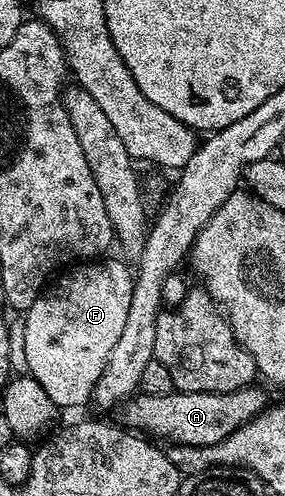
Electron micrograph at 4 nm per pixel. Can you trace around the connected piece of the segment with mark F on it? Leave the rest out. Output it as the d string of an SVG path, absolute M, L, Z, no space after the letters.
M91 259L60 272L39 294L33 307L25 310L27 373L44 389L52 406L60 405L63 409L71 409L74 405L88 404L91 401L97 379L101 379L101 371L105 371L105 363L109 363L109 351L113 351L125 327L135 286L133 269L123 259L107 260Z

